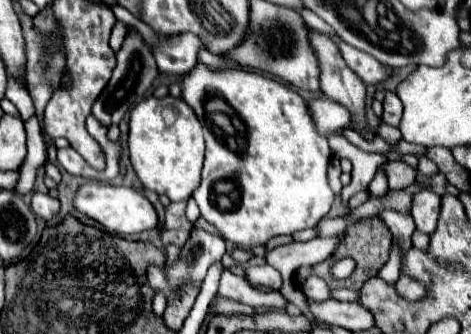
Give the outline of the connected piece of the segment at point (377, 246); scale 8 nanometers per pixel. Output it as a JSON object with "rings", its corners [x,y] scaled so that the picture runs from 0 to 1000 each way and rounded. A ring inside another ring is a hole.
{"rings":[[[794,647],[794,653],[764,659],[764,665],[756,665],[752,677],[739,683],[735,719],[726,725],[722,749],[713,749],[713,760],[705,760],[701,772],[692,772],[688,784],[679,784],[679,790],[671,790],[671,796],[628,808],[628,832],[650,832],[650,826],[658,826],[658,820],[675,820],[675,826],[684,826],[684,832],[692,838],[692,808],[696,808],[713,778],[722,778],[722,772],[730,772],[730,766],[743,766],[743,772],[756,778],[756,808],[752,808],[752,820],[747,820],[739,838],[730,838],[722,856],[743,862],[743,868],[764,868],[769,850],[773,850],[781,832],[798,826],[798,820],[807,814],[807,802],[824,784],[824,743],[828,743],[828,725],[832,725],[832,695],[824,689],[824,677],[820,677],[815,665],[807,665],[807,653]]]}

